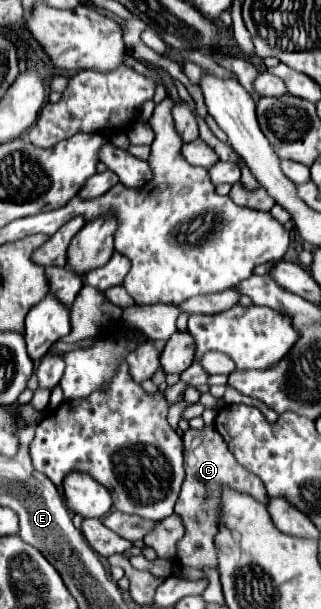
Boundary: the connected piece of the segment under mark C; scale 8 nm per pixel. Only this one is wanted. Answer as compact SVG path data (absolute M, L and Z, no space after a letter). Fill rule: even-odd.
M206 425L202 431L188 429L182 437L184 441L184 469L186 469L186 479L178 497L178 503L174 507L174 513L182 517L184 523L184 537L178 541L178 553L176 559L180 561L182 567L194 567L194 569L218 569L216 561L216 545L214 537L220 529L220 519L222 519L222 493L224 489L232 489L238 493L248 493L256 501L268 505L268 493L264 491L262 481L248 473L244 467L236 463L232 453L228 451L228 445L220 437L220 433L212 427Z

